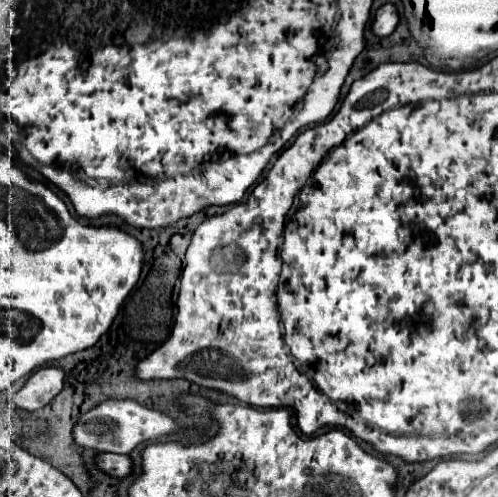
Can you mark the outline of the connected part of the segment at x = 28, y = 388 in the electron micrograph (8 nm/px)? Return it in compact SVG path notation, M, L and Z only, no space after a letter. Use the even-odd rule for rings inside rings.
M58 366L40 368L34 372L24 388L12 396L12 406L22 410L38 410L46 406L64 388L64 370Z

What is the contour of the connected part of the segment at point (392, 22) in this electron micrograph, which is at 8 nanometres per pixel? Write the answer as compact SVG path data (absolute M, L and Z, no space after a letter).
M384 4L378 12L376 12L376 20L372 24L372 30L376 36L390 36L396 26L400 24L400 14L396 10L394 4Z

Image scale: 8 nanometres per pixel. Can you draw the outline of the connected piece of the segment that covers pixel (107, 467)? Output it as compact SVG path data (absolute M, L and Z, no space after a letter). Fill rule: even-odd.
M98 454L98 468L110 476L124 478L132 472L132 458L126 454Z

